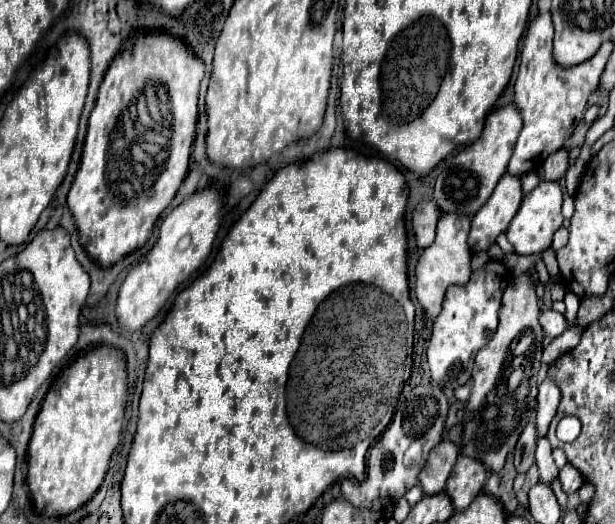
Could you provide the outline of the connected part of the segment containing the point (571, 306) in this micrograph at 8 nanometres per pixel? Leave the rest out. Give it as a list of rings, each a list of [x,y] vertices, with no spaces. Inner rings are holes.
[[[567,291],[563,303],[565,303],[565,319],[567,319],[567,325],[573,327],[573,325],[575,325],[575,317],[577,317],[577,311],[579,311],[579,303],[581,303],[581,299],[579,299],[573,291]]]

